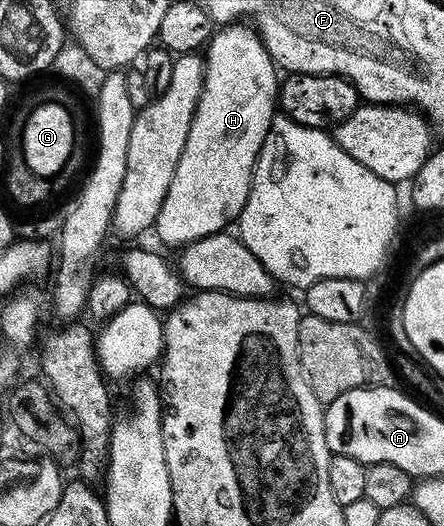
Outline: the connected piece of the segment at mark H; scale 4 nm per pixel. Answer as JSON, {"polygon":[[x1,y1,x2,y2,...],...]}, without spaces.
{"polygon":[[243,22,228,24,220,27,207,41,203,62,203,89,195,107,193,122,189,126,185,150,181,150,173,182,169,182,165,202,161,202,161,210,153,225,153,232,159,235,161,243,176,246,191,244,214,232,224,231,230,220,231,223,238,221,249,198,251,179,255,173,255,163,261,154,261,146,277,115,280,83,277,65,254,27]]}

